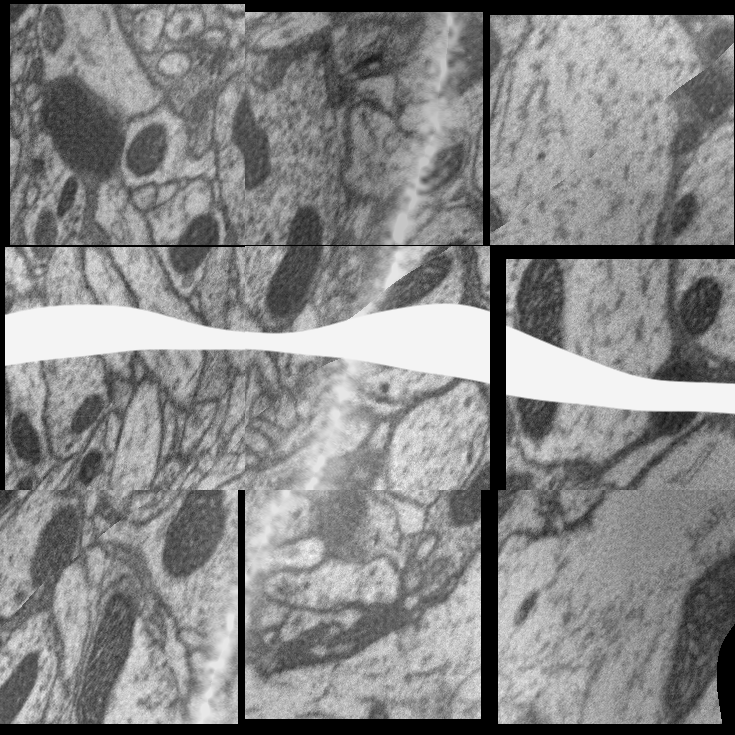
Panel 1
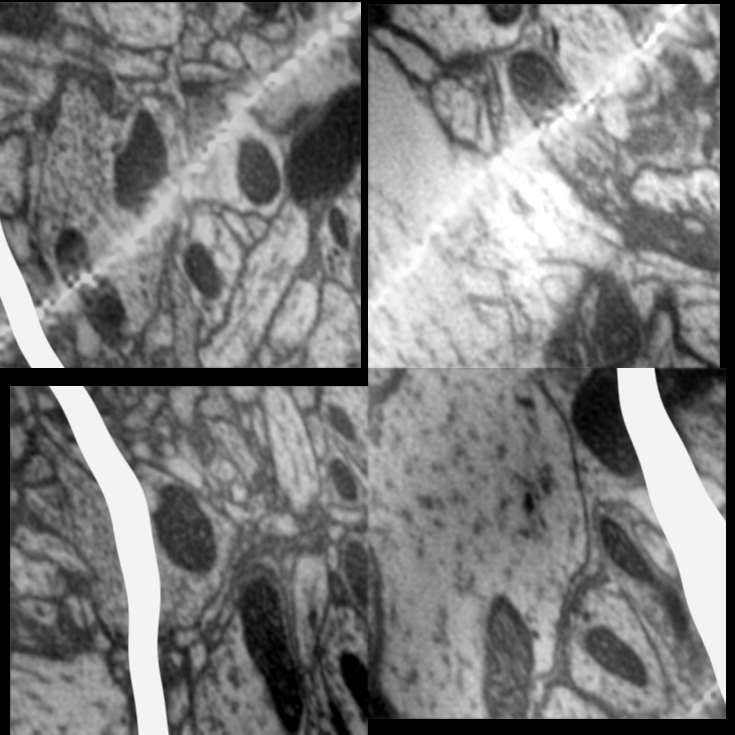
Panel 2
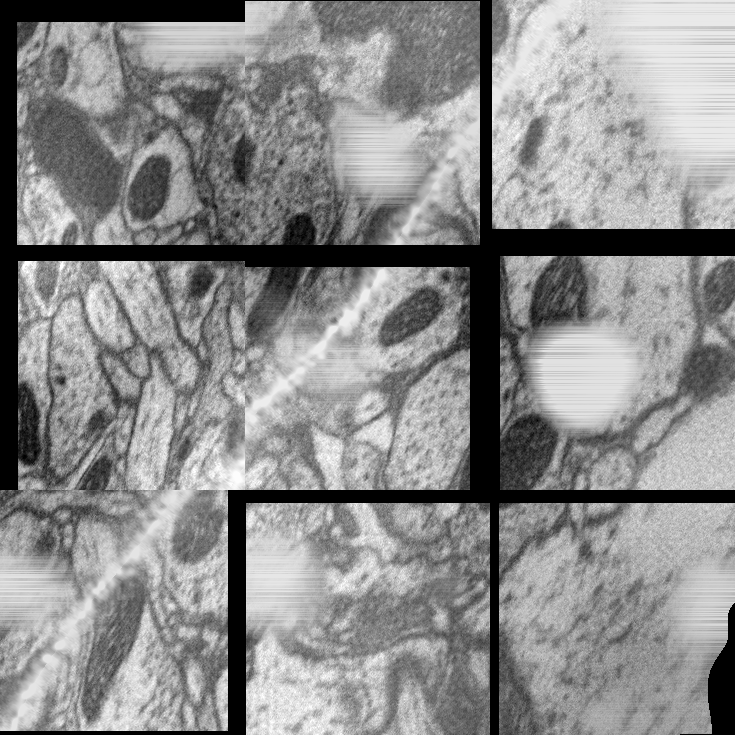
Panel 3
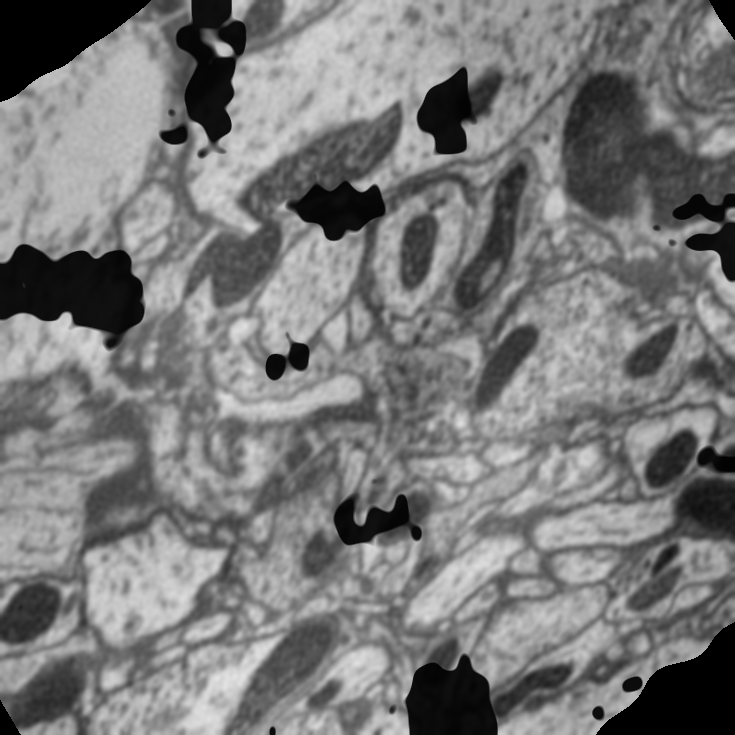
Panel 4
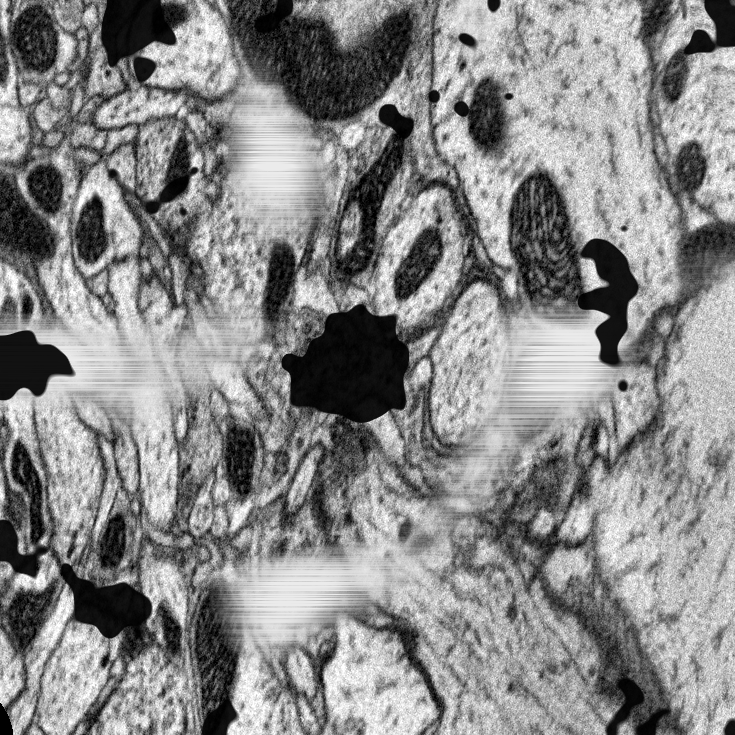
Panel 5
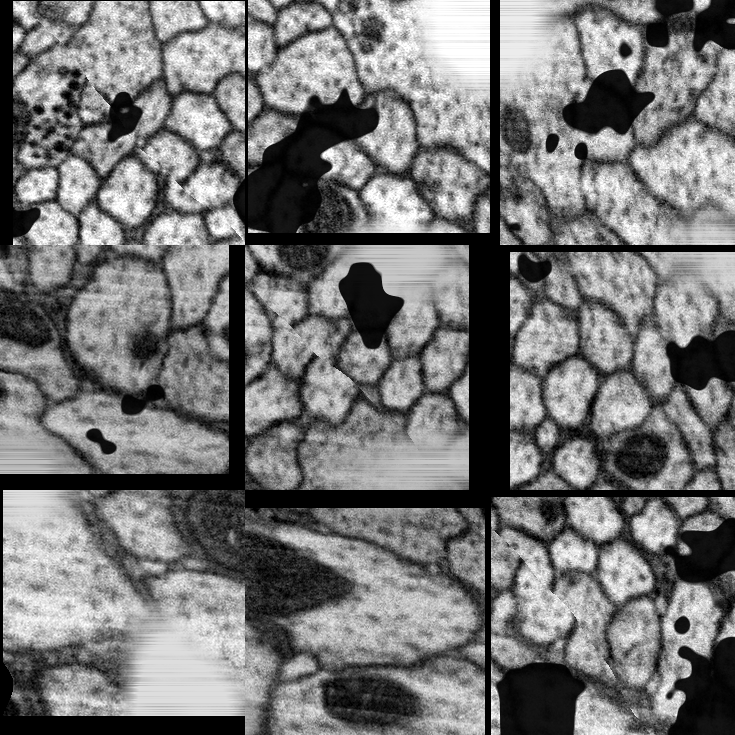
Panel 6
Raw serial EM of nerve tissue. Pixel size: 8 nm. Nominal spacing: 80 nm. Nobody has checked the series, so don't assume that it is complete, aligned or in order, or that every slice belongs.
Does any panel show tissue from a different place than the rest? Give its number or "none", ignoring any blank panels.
6

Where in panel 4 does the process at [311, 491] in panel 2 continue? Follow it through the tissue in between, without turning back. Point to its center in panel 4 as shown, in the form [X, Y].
[459, 579]

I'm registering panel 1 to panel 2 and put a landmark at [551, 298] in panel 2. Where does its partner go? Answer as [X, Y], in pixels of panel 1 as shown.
[506, 694]

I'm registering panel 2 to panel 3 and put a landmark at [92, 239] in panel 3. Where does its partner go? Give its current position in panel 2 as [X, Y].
[307, 219]

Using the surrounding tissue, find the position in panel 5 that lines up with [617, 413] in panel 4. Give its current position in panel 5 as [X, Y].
[159, 243]

